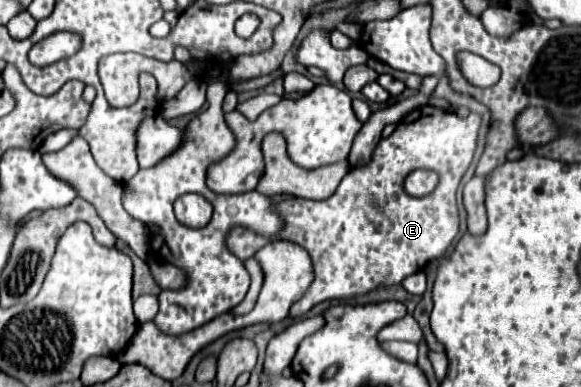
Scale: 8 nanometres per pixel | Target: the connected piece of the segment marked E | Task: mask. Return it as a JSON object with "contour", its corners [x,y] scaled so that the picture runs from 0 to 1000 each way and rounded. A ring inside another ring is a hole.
{"contour":[[[742,271],[718,276],[683,318],[680,339],[670,354],[652,364],[639,421],[632,432],[604,437],[587,463],[580,494],[566,514],[535,519],[501,509],[480,525],[480,550],[487,550],[491,587],[487,602],[480,602],[480,612],[473,618],[497,618],[525,633],[535,674],[542,680],[542,726],[535,731],[535,747],[525,757],[525,767],[518,767],[518,778],[501,793],[501,819],[522,819],[535,793],[552,778],[608,773],[656,742],[690,736],[697,716],[725,700],[738,674],[759,669],[769,654],[790,602],[787,483],[814,416],[824,323],[828,297],[814,287],[804,302],[790,302],[787,292]],[[711,437],[745,437],[756,452],[756,478],[745,499],[714,514],[694,494],[694,463]]]}

